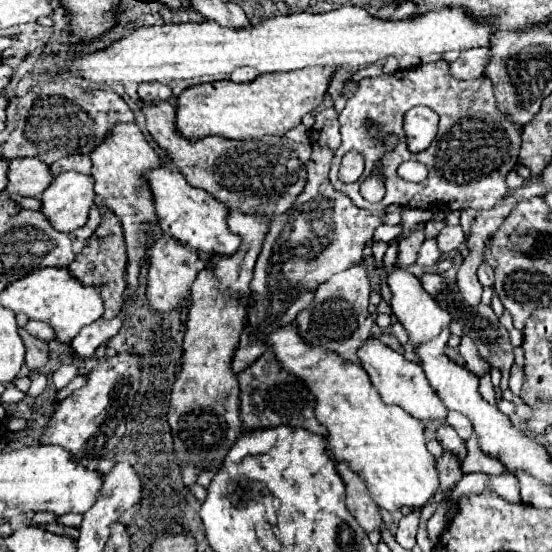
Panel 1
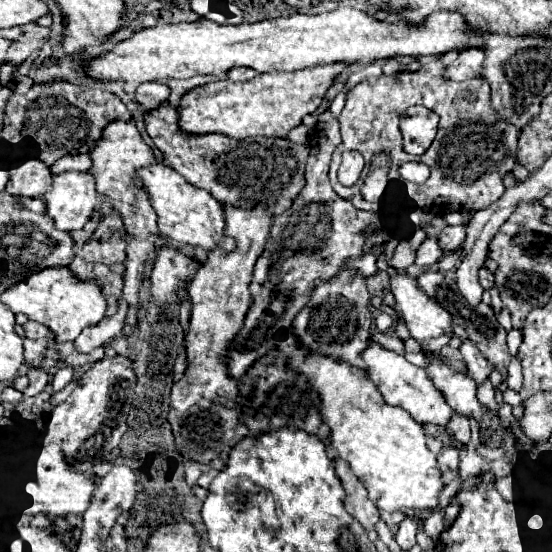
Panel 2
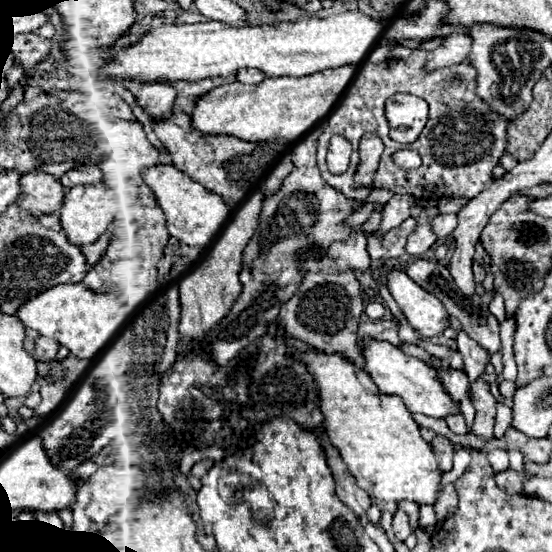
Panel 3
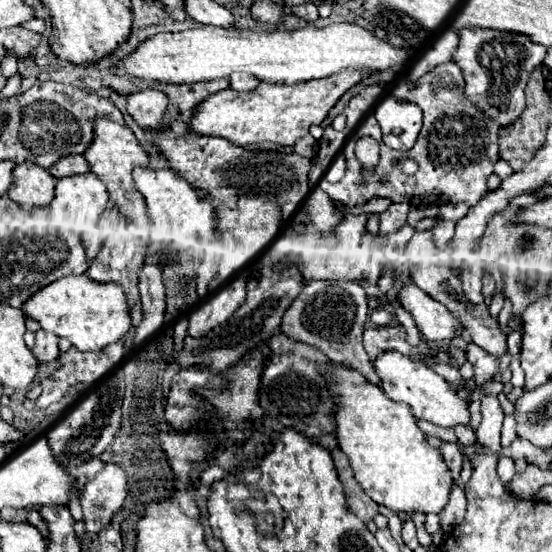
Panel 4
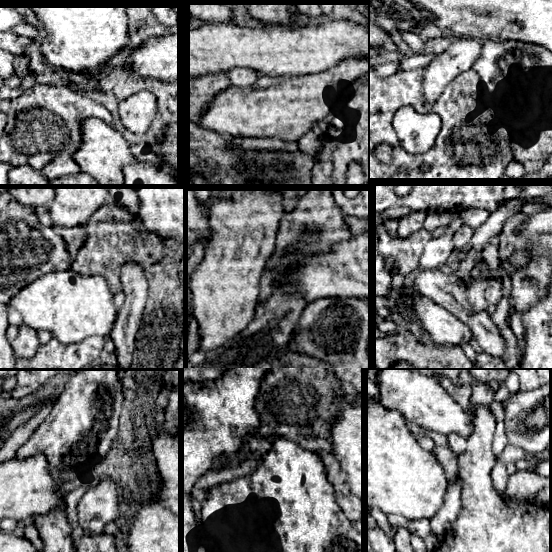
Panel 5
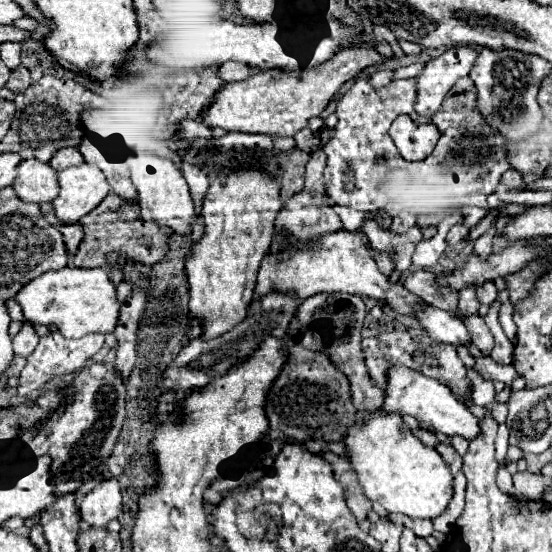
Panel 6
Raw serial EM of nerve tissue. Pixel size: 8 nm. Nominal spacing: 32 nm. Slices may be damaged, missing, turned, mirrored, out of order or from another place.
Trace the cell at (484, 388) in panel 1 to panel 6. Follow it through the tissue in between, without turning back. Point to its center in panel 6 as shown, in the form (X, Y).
(504, 551)

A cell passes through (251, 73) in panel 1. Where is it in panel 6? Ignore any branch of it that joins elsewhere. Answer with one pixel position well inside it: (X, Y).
(230, 72)

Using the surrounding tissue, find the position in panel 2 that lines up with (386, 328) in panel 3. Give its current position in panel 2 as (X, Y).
(394, 340)

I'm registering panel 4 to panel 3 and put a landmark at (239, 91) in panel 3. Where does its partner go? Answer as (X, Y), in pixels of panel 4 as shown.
(233, 97)

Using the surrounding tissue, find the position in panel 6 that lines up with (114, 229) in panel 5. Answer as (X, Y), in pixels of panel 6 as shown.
(116, 225)

